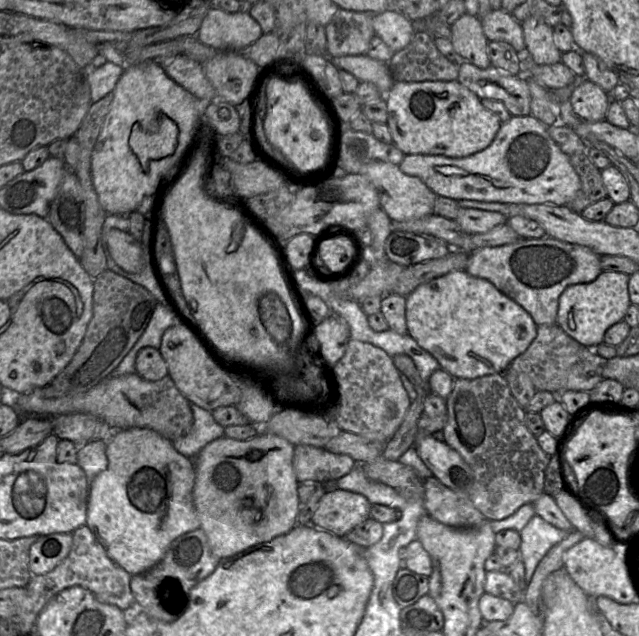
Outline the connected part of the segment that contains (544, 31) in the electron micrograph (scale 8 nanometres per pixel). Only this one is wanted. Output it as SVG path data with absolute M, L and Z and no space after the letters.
M541 17L527 18L522 22L522 29L527 58L538 65L551 65L561 61L562 53L555 44L553 28Z

